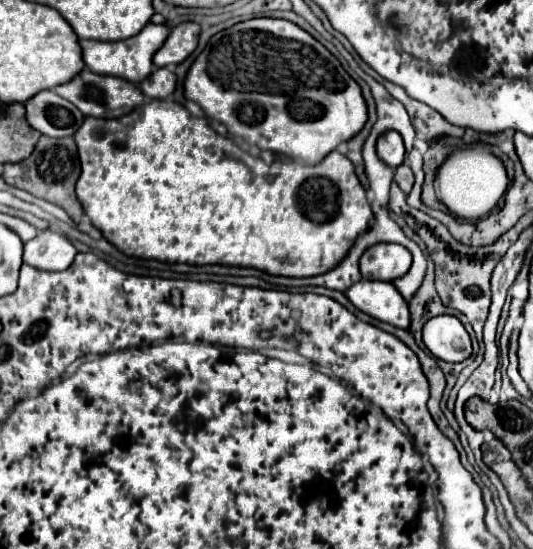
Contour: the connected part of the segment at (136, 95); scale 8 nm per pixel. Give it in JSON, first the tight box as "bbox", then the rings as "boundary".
{"bbox":[53,68,145,118],"boundary":[[[87,68],[81,70],[77,76],[73,76],[73,80],[61,86],[55,86],[53,90],[65,100],[69,100],[71,104],[75,104],[85,116],[95,116],[95,118],[117,118],[117,116],[123,116],[125,112],[131,112],[137,104],[145,102],[145,96],[141,96],[141,90],[137,88],[137,84],[131,84],[117,76],[95,74]]]}

